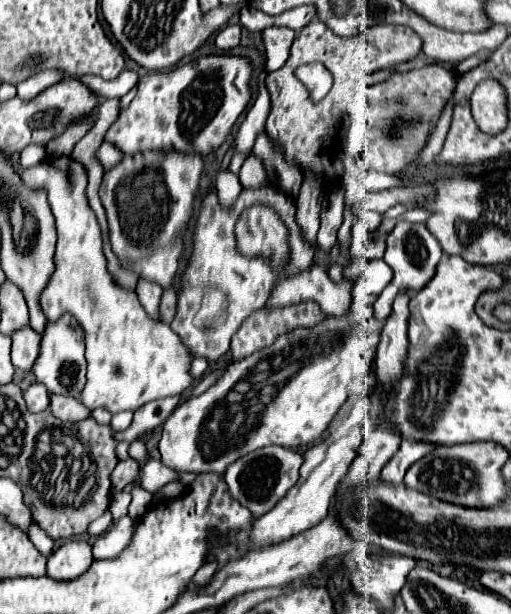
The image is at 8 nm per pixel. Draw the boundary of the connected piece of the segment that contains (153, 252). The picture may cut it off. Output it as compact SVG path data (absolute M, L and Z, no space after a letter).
M148 151L126 155L120 165L104 173L100 199L108 215L112 249L126 269L162 287L172 283L182 255L182 231L192 213L202 167L200 155Z

